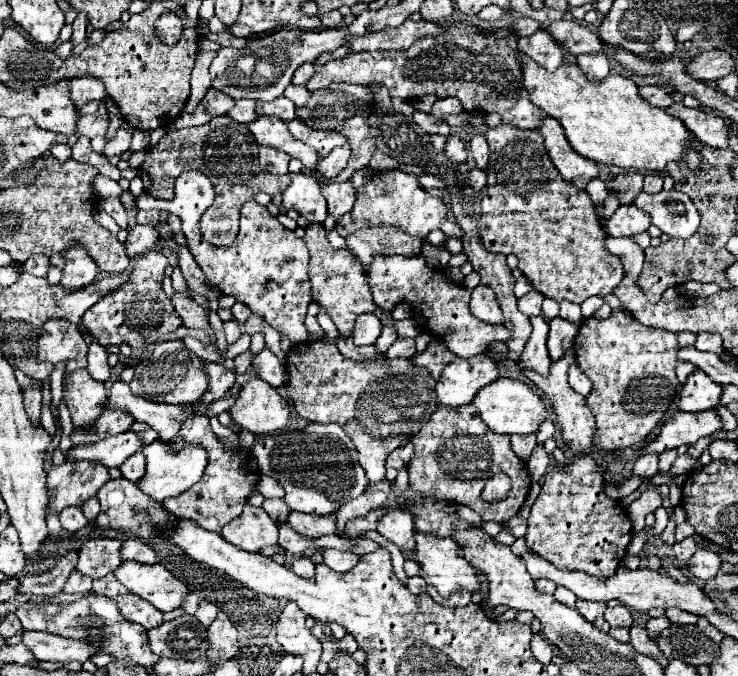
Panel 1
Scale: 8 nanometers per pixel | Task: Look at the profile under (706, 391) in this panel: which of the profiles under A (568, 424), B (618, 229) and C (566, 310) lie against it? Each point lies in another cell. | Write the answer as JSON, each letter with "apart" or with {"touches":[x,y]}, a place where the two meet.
{"A":"apart","B":"apart","C":"apart"}

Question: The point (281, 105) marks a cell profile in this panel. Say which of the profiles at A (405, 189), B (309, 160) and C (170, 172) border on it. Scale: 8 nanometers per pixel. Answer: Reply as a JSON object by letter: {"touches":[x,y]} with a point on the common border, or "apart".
{"A":"apart","B":{"touches":[274,116]},"C":"apart"}

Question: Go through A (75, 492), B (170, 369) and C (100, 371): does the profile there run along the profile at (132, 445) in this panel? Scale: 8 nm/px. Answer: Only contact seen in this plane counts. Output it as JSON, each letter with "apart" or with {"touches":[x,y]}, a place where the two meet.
{"A":{"touches":[89,461]},"B":"apart","C":"apart"}

